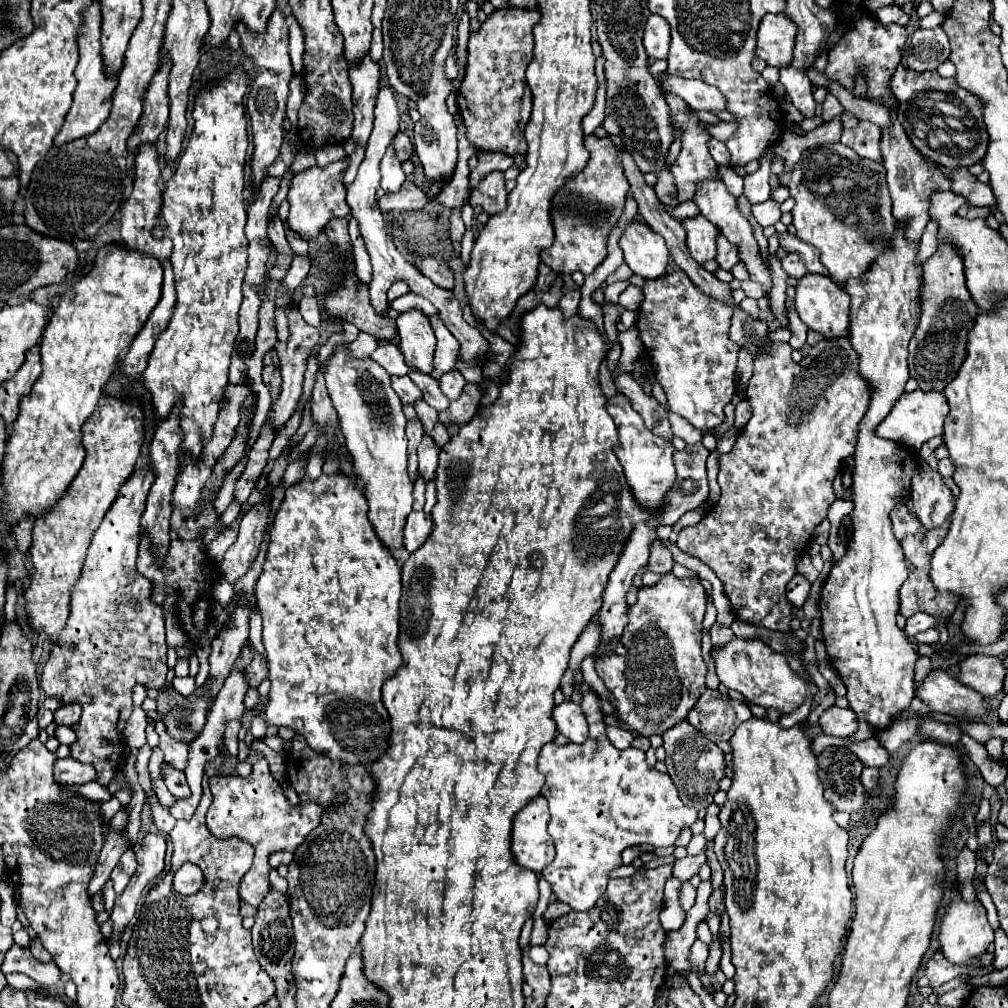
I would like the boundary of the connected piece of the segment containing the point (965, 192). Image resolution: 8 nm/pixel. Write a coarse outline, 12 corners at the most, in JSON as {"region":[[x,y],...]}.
{"region":[[966,168],[950,170],[952,190],[972,206],[996,206],[990,184]]}

